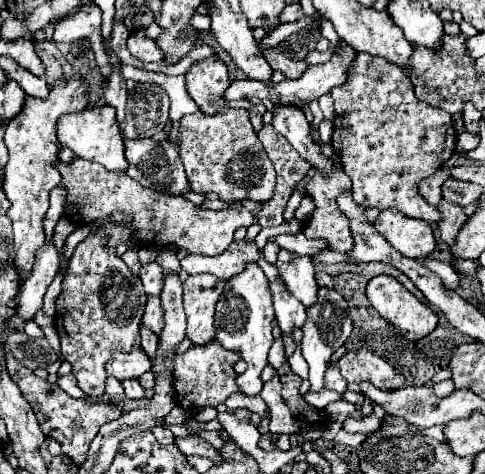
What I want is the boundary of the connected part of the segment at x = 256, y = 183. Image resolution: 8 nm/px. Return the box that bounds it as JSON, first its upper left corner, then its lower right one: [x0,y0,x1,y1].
[180,110,276,202]

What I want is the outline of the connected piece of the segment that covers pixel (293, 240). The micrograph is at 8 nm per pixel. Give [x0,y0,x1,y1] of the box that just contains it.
[268,232,328,256]

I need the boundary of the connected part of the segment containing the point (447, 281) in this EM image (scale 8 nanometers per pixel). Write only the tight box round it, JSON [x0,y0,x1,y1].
[424,258,460,292]

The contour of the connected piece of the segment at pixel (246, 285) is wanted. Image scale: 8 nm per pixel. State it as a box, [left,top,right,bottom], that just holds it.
[214,264,274,396]

